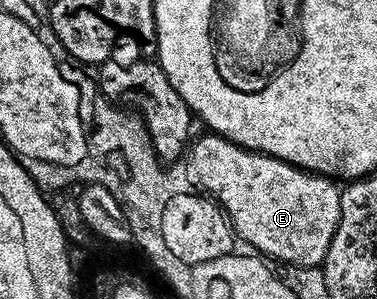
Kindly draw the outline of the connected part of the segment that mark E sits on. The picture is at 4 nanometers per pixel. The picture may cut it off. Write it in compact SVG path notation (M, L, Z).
M197 135L187 149L188 168L192 171L193 178L205 188L201 189L227 213L236 235L265 255L288 264L296 264L299 268L323 265L340 221L341 189L337 181L321 176L318 172L305 172L303 168L296 168L273 156L265 156L262 152L251 152L224 136L204 135L208 136Z

